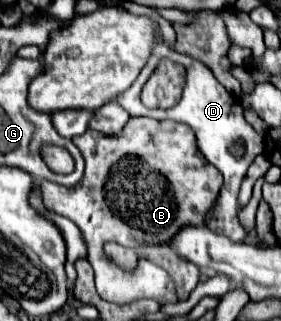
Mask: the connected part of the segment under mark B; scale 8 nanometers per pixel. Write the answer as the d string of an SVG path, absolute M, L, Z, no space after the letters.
M130 118L116 136L86 130L72 140L86 160L84 178L72 188L44 180L40 190L44 206L50 212L54 210L56 214L70 218L80 228L88 248L88 262L96 274L100 298L116 304L128 304L140 298L152 298L158 304L178 302L170 274L152 260L140 258L134 274L106 272L102 244L118 242L132 248L160 246L168 244L186 226L206 226L208 214L222 188L222 176L196 148L192 128L168 120Z

